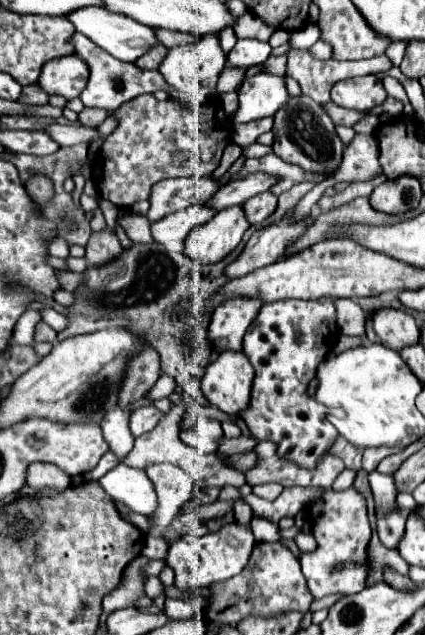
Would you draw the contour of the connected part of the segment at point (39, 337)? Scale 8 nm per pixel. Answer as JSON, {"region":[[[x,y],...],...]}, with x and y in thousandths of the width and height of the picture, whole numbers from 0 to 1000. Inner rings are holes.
{"region":[[[94,506],[94,512],[85,512],[85,528],[80,528],[80,534],[85,537],[113,537],[113,540],[132,540],[132,521],[118,515],[118,512],[108,512],[104,506]]]}

